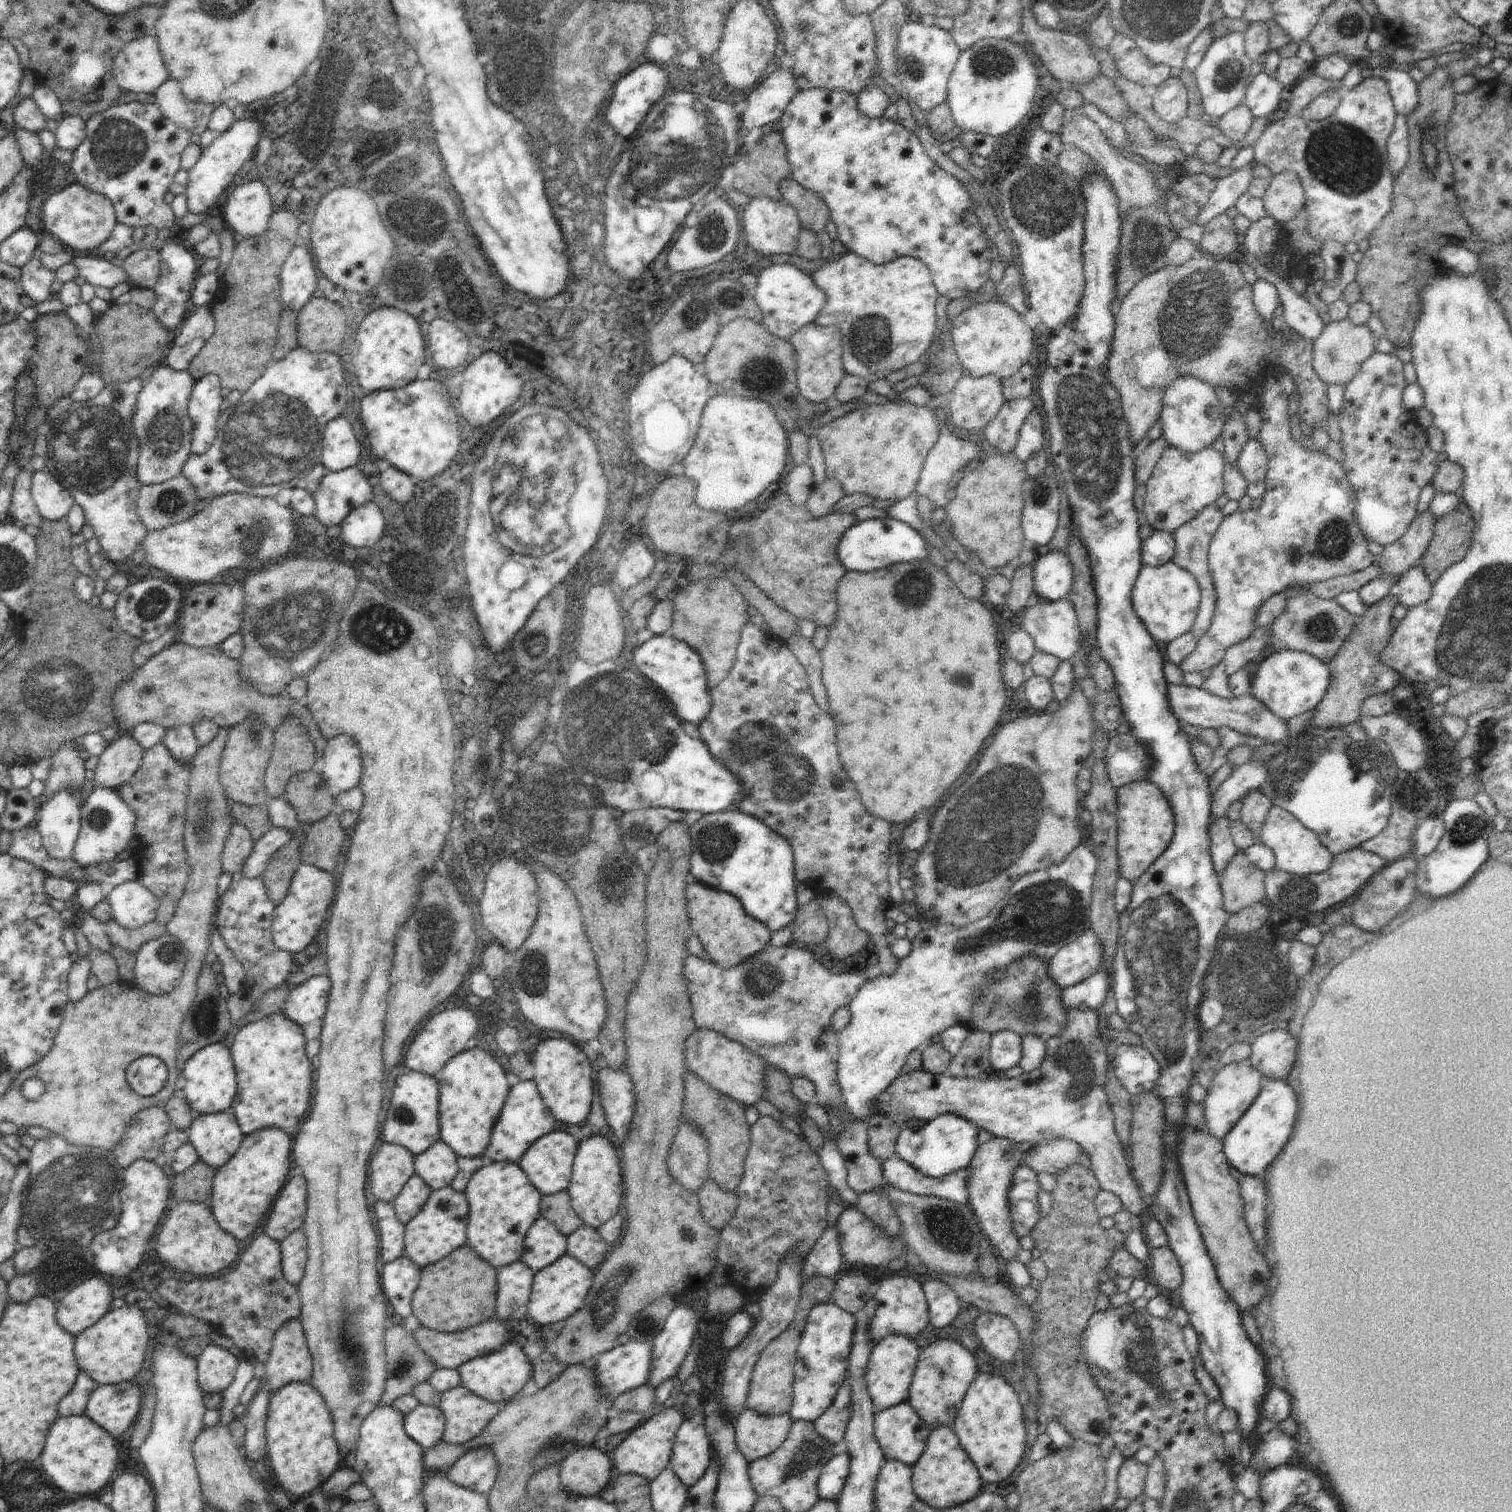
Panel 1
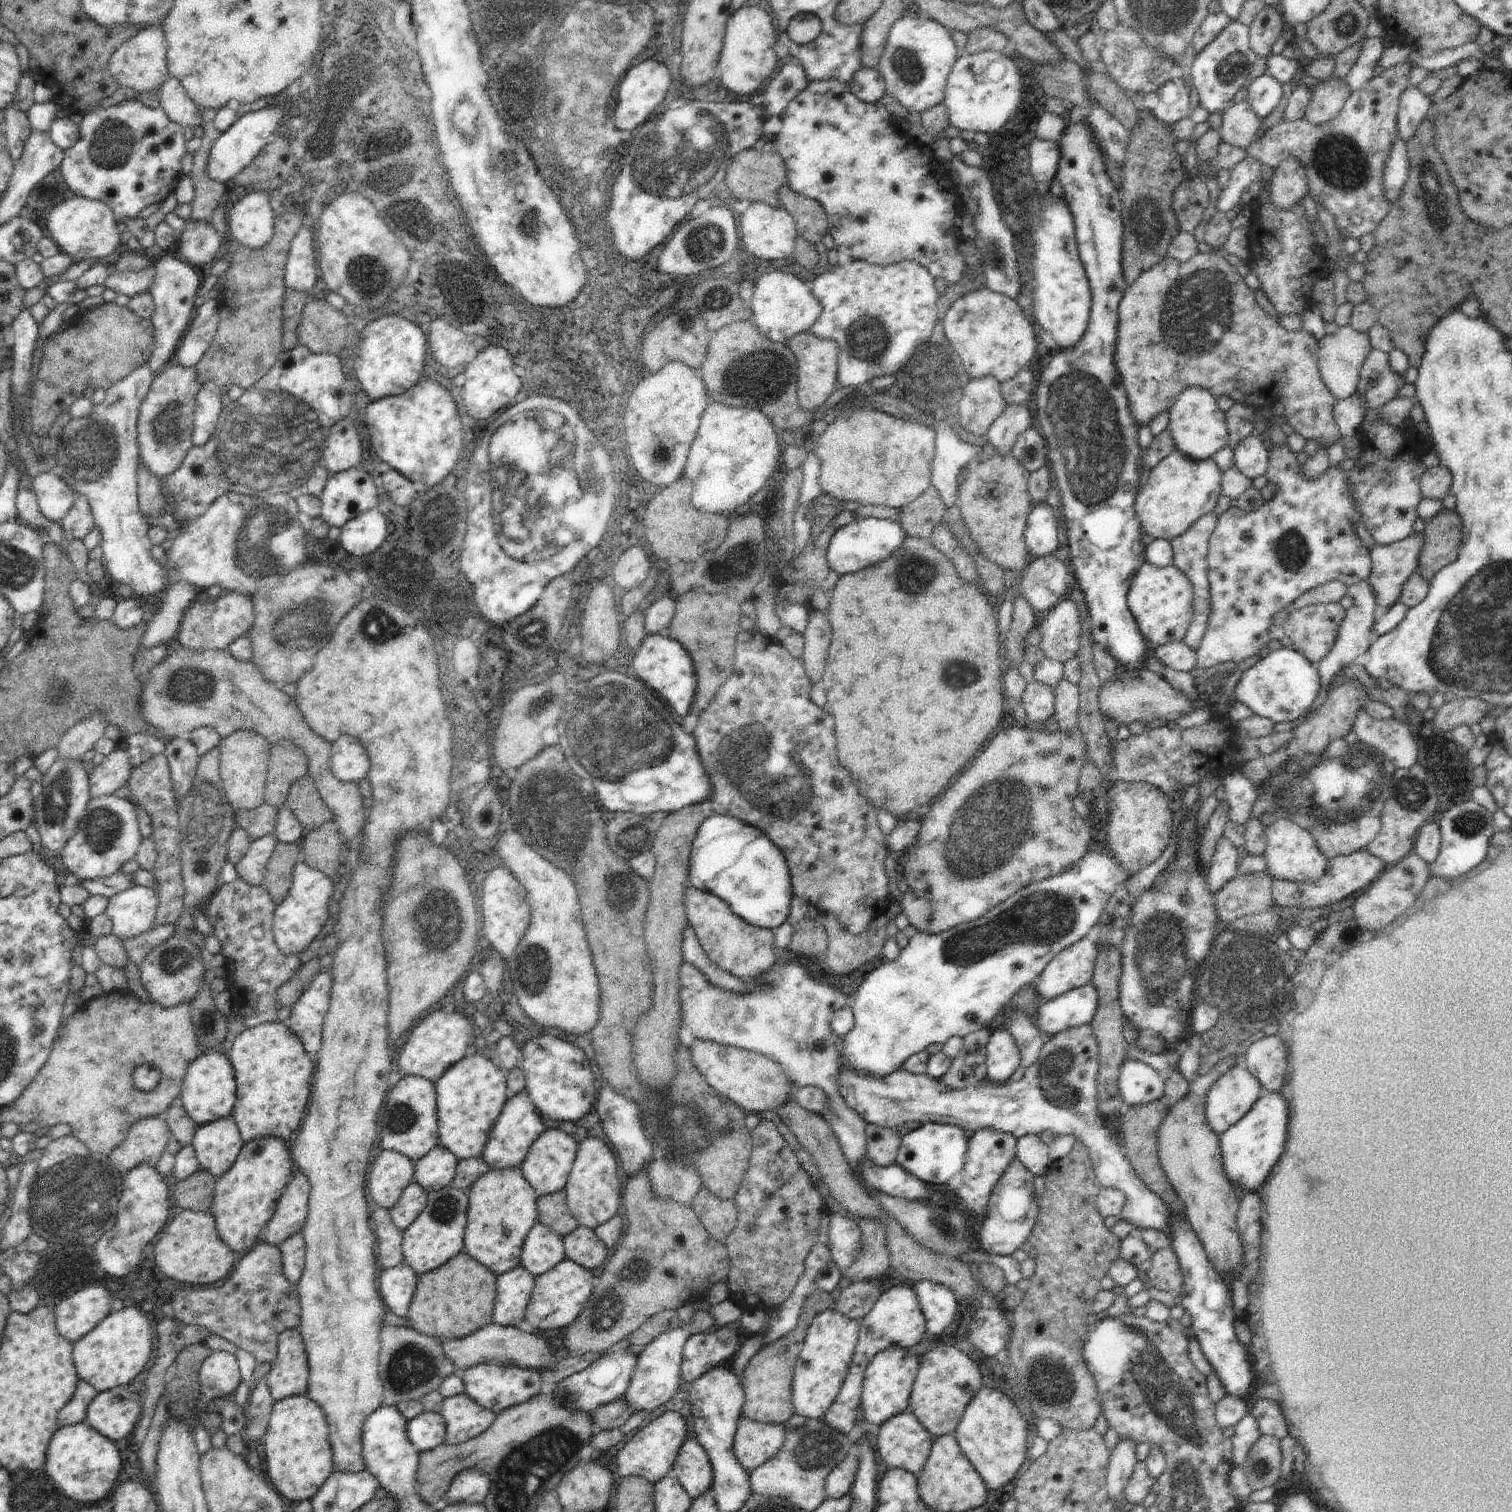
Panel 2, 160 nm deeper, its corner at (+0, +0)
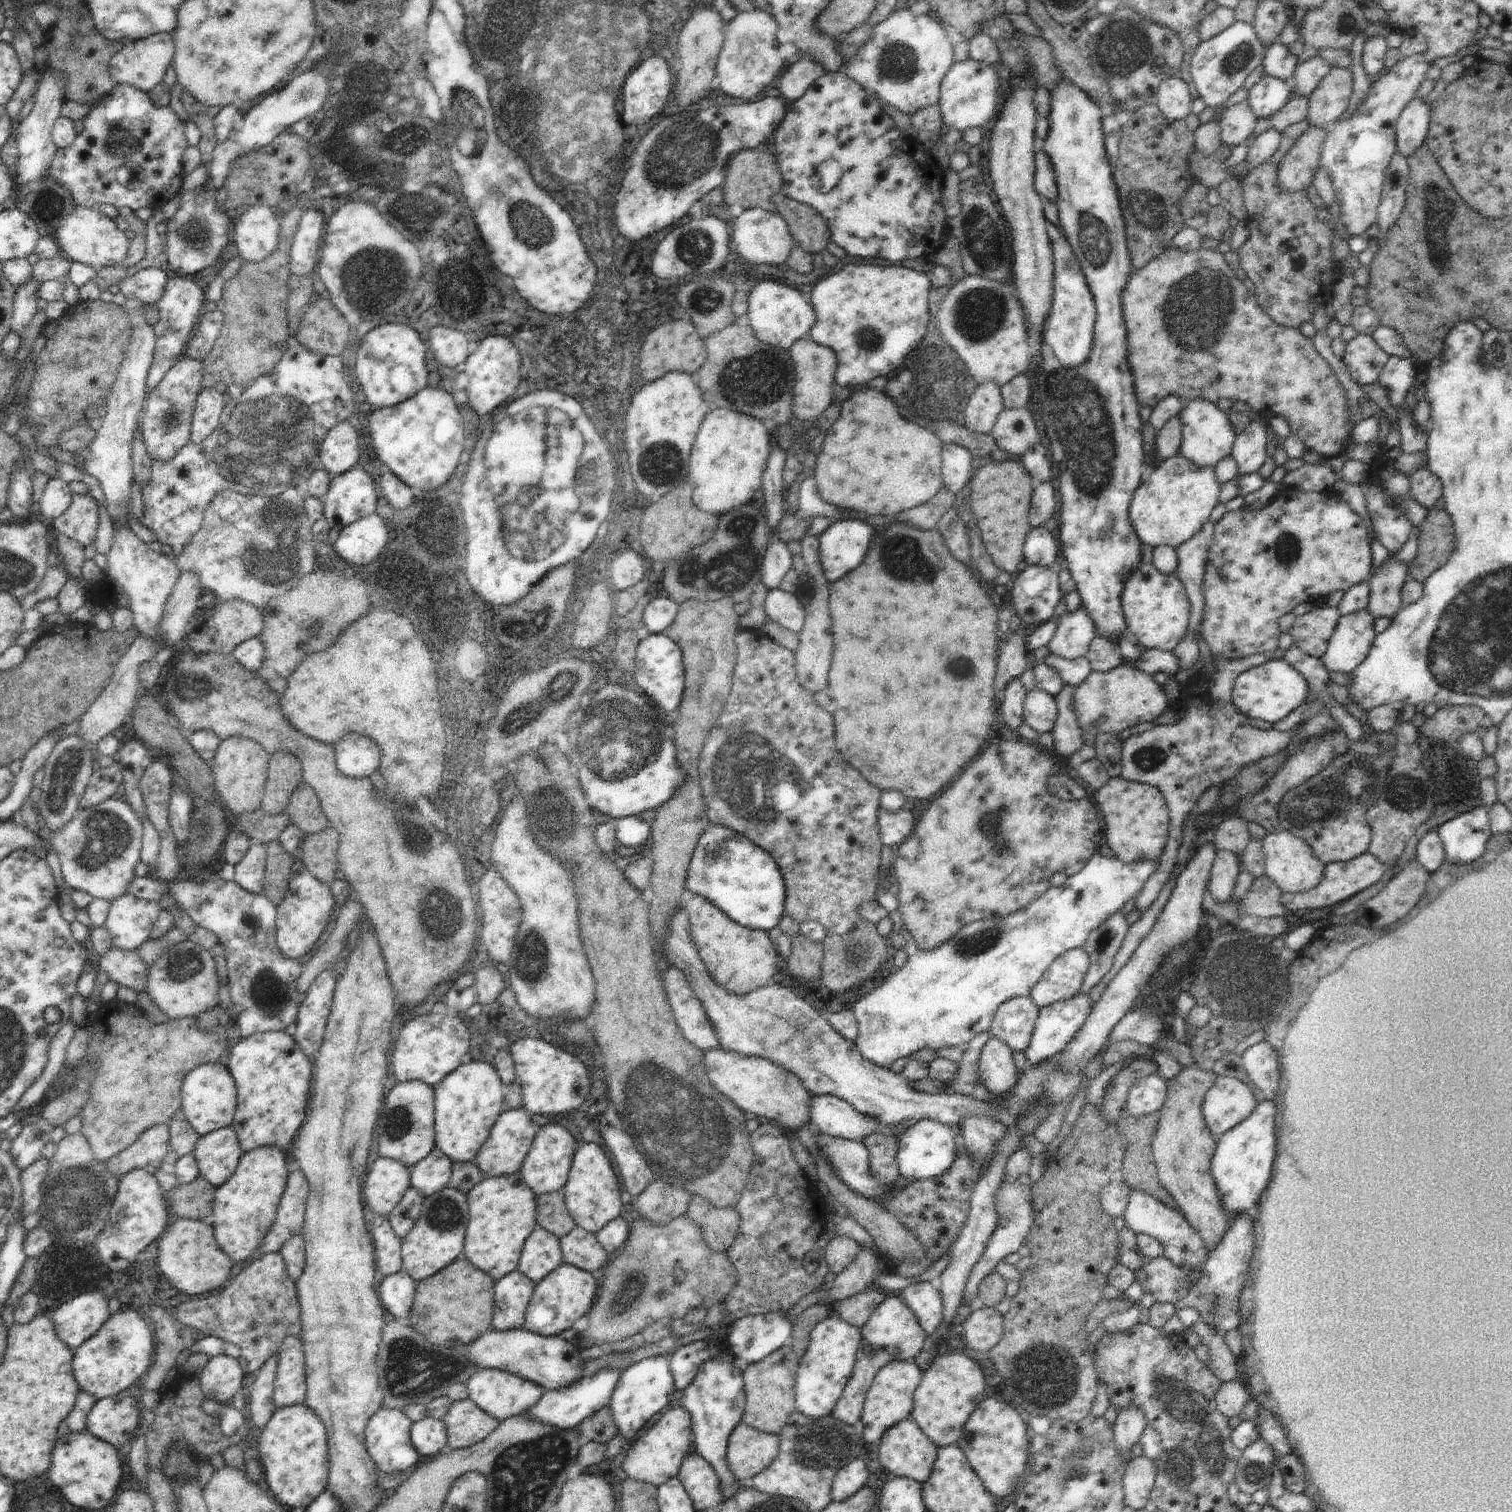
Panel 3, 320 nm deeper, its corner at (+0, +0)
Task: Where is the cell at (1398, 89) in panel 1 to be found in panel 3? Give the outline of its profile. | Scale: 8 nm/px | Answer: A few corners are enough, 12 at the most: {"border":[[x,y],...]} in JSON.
{"border":[[1414,97],[1395,124],[1397,151],[1425,144],[1431,105]]}

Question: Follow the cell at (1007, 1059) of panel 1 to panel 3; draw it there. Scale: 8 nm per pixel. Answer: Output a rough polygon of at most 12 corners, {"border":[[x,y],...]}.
{"border":[[990,1037],[978,1059],[982,1085],[996,1098],[1021,1071],[1013,1048]]}

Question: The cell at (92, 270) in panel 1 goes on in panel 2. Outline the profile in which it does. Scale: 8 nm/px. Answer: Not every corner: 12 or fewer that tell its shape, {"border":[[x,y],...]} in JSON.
{"border":[[154,264],[138,272],[122,270],[104,287],[132,298],[149,292]]}

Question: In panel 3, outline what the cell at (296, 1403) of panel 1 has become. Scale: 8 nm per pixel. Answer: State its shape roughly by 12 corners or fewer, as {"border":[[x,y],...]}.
{"border":[[275,1411],[255,1444],[263,1486],[289,1511],[327,1489],[325,1424]]}

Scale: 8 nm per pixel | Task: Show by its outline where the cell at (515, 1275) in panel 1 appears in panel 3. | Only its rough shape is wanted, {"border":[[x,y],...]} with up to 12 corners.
{"border":[[497,1280],[490,1328],[520,1329],[535,1282]]}

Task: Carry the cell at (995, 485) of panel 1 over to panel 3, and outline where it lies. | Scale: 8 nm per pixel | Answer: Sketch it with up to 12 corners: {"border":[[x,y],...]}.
{"border":[[1009,460],[980,467],[969,484],[983,542],[1014,576],[1033,495]]}

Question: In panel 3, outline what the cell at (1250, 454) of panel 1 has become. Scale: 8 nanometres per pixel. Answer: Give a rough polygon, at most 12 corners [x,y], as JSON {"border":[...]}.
{"border":[[1258,416],[1235,435],[1230,455],[1239,475],[1268,458],[1269,420]]}

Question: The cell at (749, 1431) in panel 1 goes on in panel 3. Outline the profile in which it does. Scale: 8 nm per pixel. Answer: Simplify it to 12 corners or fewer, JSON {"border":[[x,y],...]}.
{"border":[[741,1422],[727,1446],[737,1482],[766,1470],[779,1453],[778,1434]]}

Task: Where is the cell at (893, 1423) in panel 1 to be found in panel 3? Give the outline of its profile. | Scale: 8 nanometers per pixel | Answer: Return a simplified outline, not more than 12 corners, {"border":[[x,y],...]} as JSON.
{"border":[[908,1417],[879,1442],[887,1472],[924,1484],[938,1447]]}

